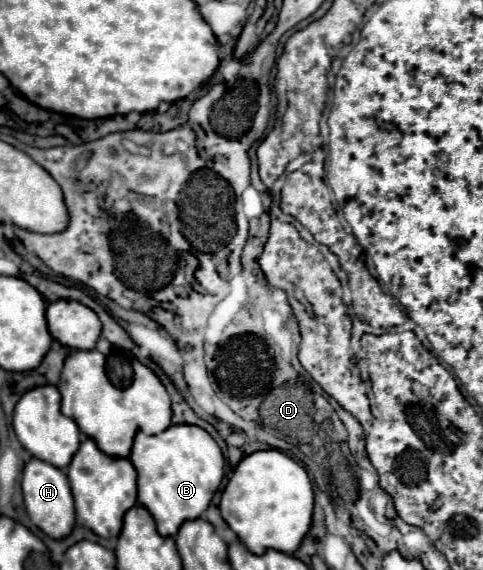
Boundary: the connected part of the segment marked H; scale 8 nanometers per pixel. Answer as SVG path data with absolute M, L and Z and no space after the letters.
M31 458L31 462L27 462L23 468L21 490L23 490L27 514L37 528L41 528L47 536L51 536L55 540L71 534L71 530L75 526L75 506L73 506L69 480L67 480L67 474L63 470L51 466L43 460Z

